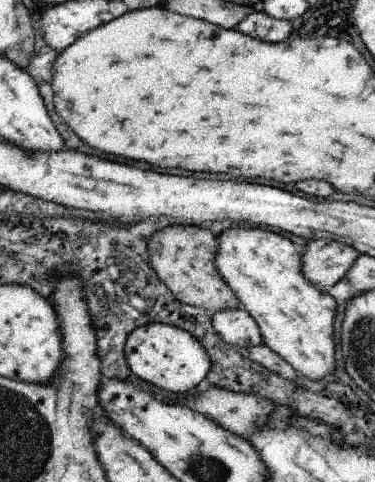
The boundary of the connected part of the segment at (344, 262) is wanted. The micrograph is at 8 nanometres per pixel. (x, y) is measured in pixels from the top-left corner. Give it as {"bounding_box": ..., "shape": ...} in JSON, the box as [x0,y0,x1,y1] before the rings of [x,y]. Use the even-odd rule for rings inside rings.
{"bounding_box":[302,240,359,290],"shape":[[[341,240],[310,241],[302,254],[305,277],[319,289],[326,290],[344,279],[359,255],[352,245]]]}

